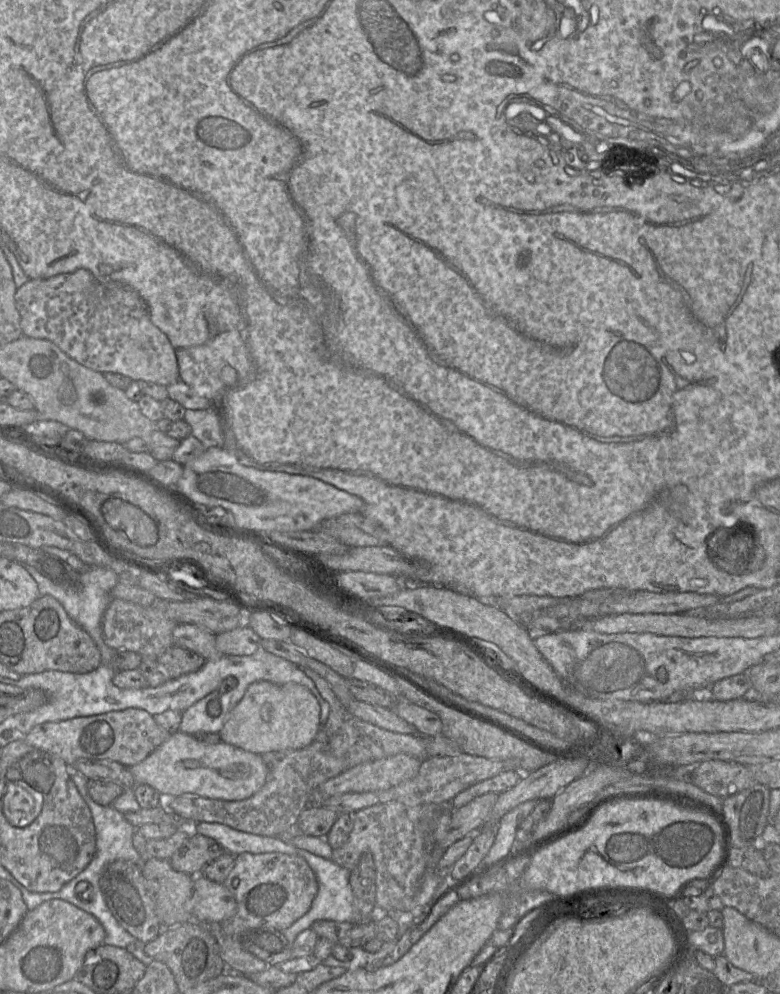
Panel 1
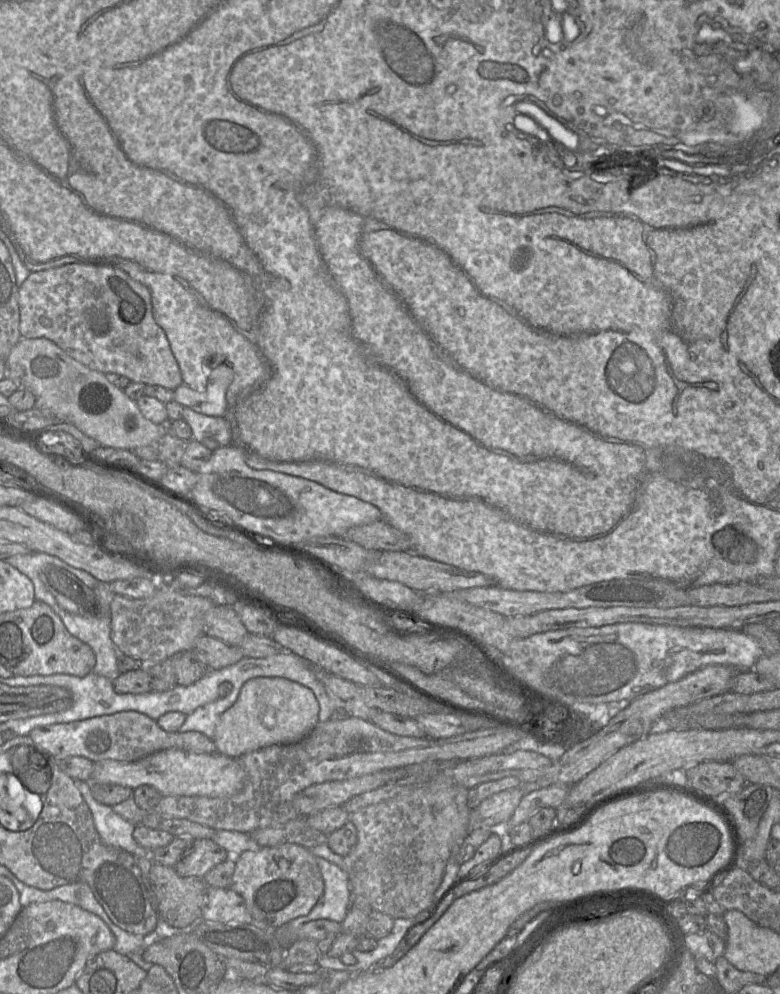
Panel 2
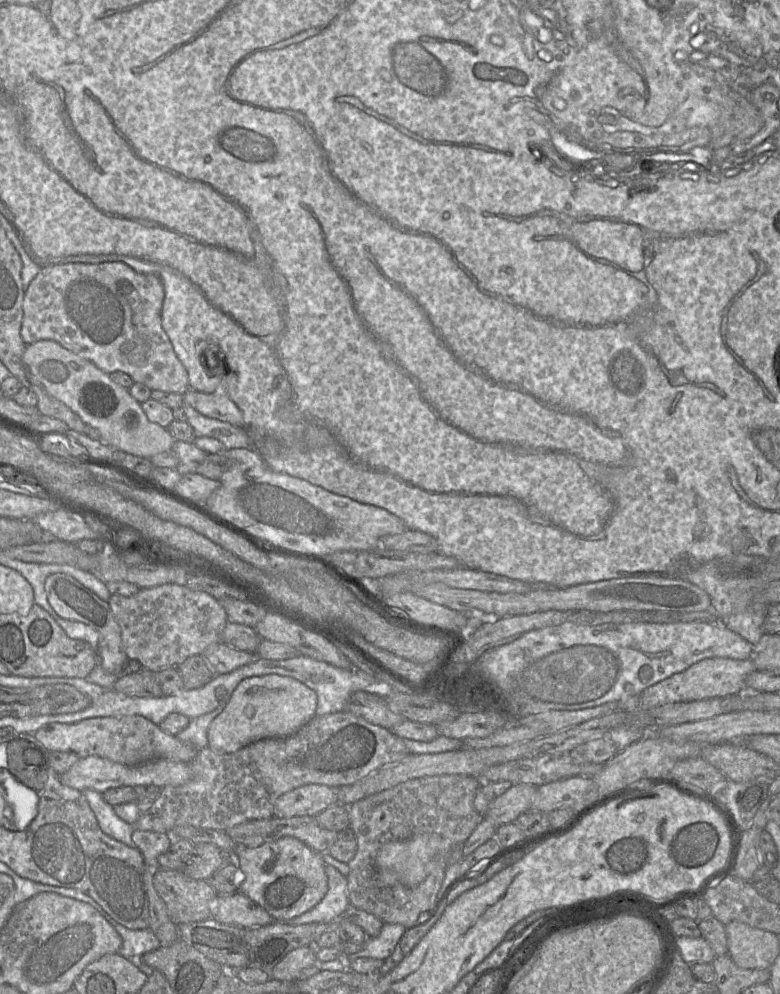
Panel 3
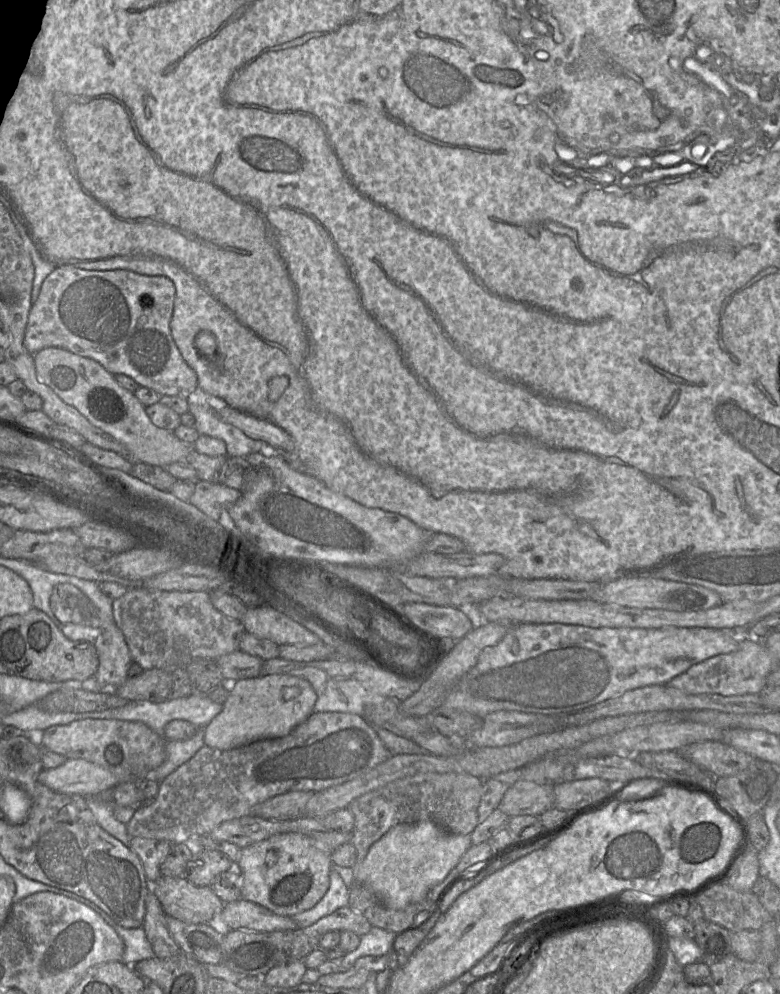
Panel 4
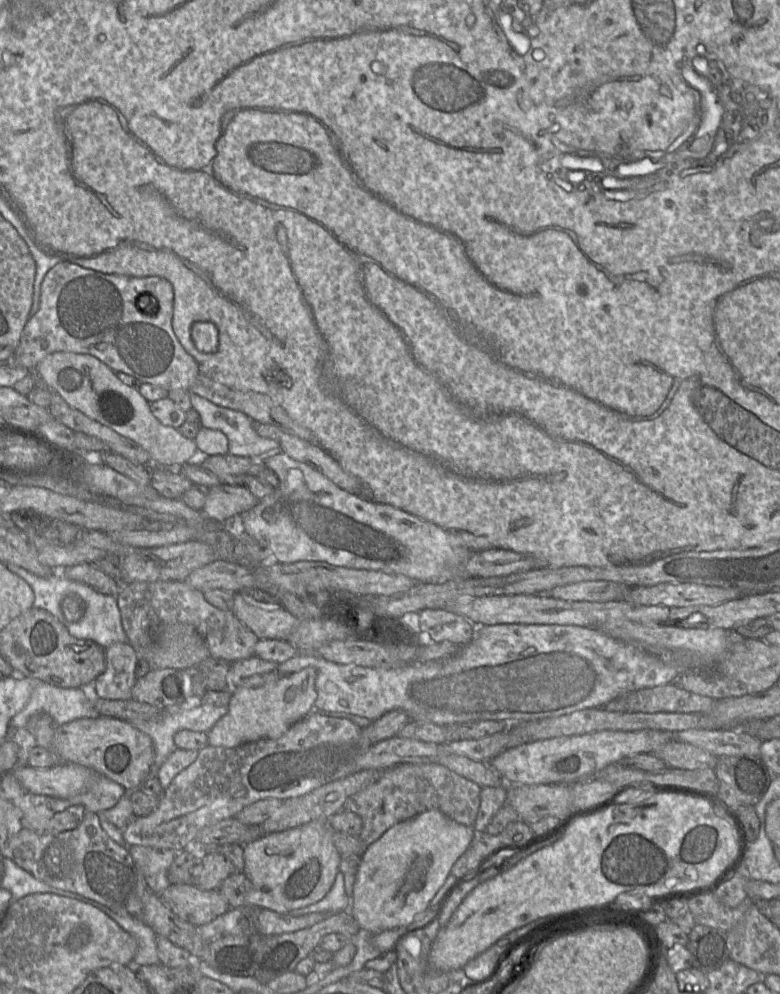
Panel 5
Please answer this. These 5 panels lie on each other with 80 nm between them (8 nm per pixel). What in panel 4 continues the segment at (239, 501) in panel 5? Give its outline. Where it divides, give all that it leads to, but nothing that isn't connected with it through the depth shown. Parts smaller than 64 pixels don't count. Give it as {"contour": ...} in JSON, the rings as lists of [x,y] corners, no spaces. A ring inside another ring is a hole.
{"contour":[[[199,480],[189,503],[212,520],[218,521],[223,511],[233,505],[241,492],[231,487],[213,482]]]}

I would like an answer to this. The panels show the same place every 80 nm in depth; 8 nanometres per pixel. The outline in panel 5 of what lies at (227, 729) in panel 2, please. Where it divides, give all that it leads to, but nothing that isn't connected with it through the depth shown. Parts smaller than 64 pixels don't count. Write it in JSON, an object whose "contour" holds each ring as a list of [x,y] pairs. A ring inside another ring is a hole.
{"contour":[[[306,667],[259,687],[232,689],[228,712],[207,732],[208,745],[231,748],[262,738],[281,737],[294,723],[313,711],[317,699],[316,678],[316,669]]]}

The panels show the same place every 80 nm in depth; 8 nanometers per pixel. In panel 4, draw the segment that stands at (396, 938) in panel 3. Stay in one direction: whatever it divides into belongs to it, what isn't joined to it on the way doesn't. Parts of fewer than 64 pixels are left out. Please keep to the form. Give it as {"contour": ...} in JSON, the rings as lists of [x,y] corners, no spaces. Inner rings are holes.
{"contour":[[[372,927],[371,930],[361,936],[358,948],[346,954],[344,957],[336,959],[340,966],[340,971],[348,971],[353,968],[357,959],[364,956],[387,955],[392,949],[397,934],[379,927]]]}

